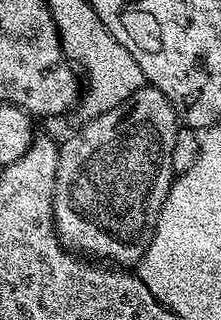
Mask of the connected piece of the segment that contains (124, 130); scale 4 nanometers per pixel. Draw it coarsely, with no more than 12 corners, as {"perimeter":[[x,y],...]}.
{"perimeter":[[160,89],[61,141],[65,248],[134,266],[176,179]]}

